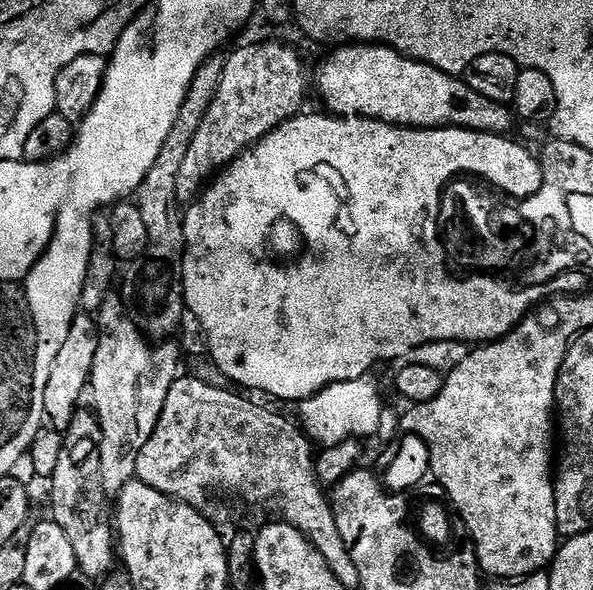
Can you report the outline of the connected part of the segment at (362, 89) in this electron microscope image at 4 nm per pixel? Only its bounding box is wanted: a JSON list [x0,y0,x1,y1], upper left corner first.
[314,43,514,134]

